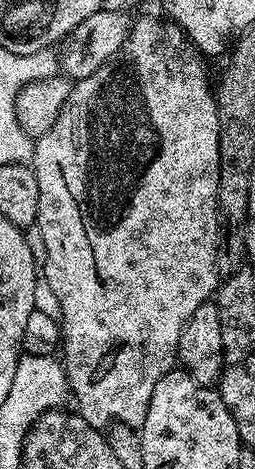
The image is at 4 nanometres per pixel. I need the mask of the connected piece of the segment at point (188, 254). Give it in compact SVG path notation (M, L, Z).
M165 18L162 19L142 19L139 23L137 20L131 26L122 50L114 58L108 60L100 69L96 69L96 73L92 73L92 77L79 79L71 86L70 96L66 98L64 109L60 109L60 117L56 117L56 125L52 125L52 129L48 129L48 133L44 133L40 138L33 140L34 154L32 156L32 166L36 181L40 185L40 209L38 210L36 228L43 238L44 258L46 258L44 261L41 260L40 275L41 278L48 281L49 288L56 293L57 300L60 301L60 309L62 310L60 320L62 329L60 359L66 368L66 386L69 394L72 396L72 403L74 399L75 405L73 404L73 406L76 408L76 414L84 421L88 421L88 425L99 429L109 428L111 424L116 423L122 423L135 429L141 428L144 417L148 413L152 389L156 389L156 381L160 381L160 377L164 377L170 371L175 370L178 346L180 345L180 333L184 333L184 325L188 325L188 317L192 317L192 313L196 313L196 309L200 309L200 305L211 302L212 296L217 292L220 282L218 266L216 265L216 253L218 252L218 198L216 197L216 189L220 183L220 149L218 148L220 145L220 117L218 116L218 100L215 92L212 90L212 83L210 87L210 75L206 72L207 60L202 52L195 47L193 41L187 37L186 32L177 23L167 21Z

